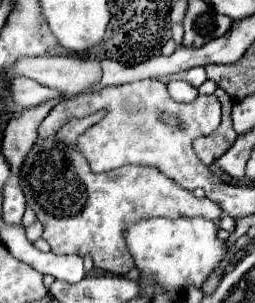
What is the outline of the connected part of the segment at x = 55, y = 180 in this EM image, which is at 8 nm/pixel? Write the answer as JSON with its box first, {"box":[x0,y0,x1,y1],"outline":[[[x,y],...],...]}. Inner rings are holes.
{"box":[19,112,223,276],"outline":[[[97,112],[87,118],[69,120],[57,134],[37,140],[29,156],[25,156],[19,184],[27,198],[27,206],[43,224],[43,238],[49,242],[53,254],[91,256],[95,268],[123,276],[133,268],[133,258],[123,240],[123,230],[129,224],[155,216],[203,216],[219,222],[223,210],[209,198],[197,200],[193,192],[181,188],[157,168],[123,166],[103,174],[91,172],[85,156],[77,152],[77,138],[87,126],[97,124],[103,114],[105,112]]]}

